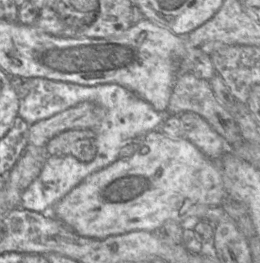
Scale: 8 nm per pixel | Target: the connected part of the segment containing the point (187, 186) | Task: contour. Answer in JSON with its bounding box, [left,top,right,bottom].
[51,130,226,240]

